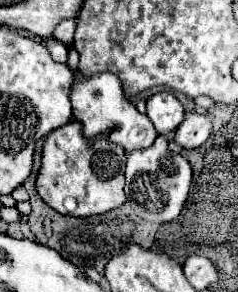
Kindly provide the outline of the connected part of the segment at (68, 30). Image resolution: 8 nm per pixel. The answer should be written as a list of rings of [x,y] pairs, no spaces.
[[[63,20],[63,22],[57,26],[57,30],[55,30],[53,38],[55,38],[55,40],[59,40],[59,42],[63,42],[63,44],[71,44],[71,42],[73,42],[75,26],[77,26],[77,22],[75,22],[75,20]]]

